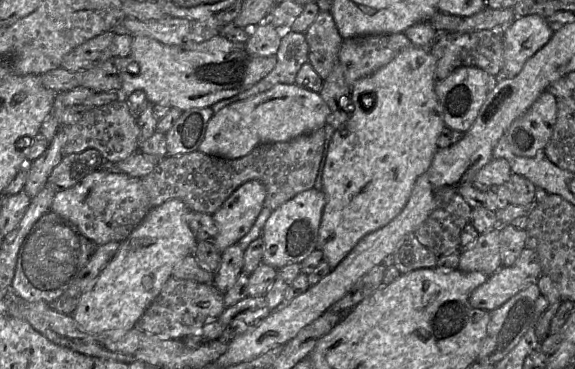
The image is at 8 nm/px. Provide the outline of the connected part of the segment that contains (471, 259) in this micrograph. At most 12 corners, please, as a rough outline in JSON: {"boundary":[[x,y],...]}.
{"boundary":[[501,226],[461,251],[462,272],[491,276],[502,266]]}

